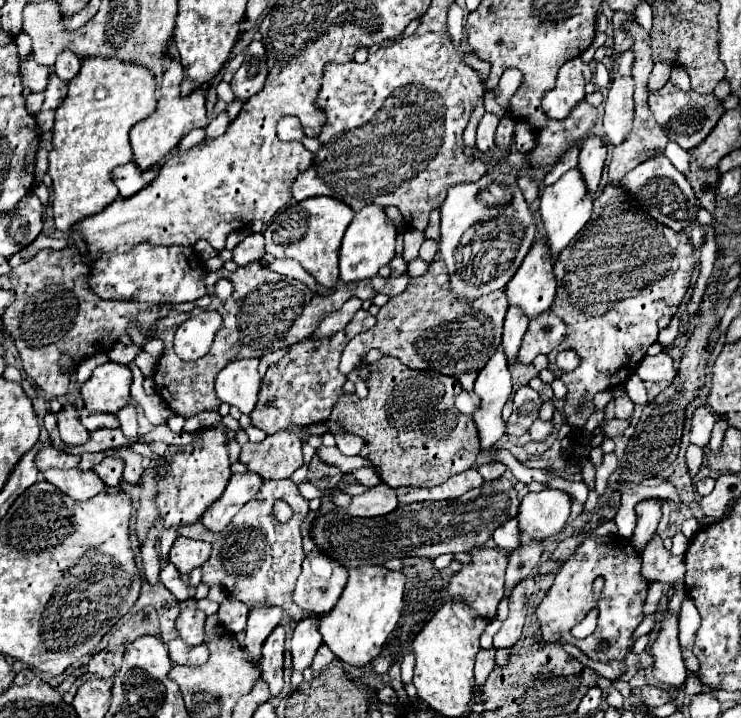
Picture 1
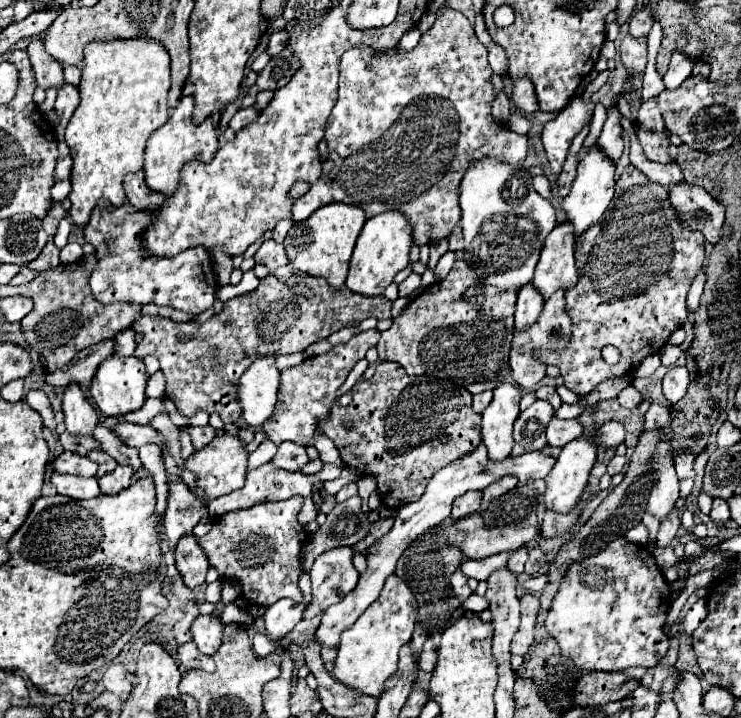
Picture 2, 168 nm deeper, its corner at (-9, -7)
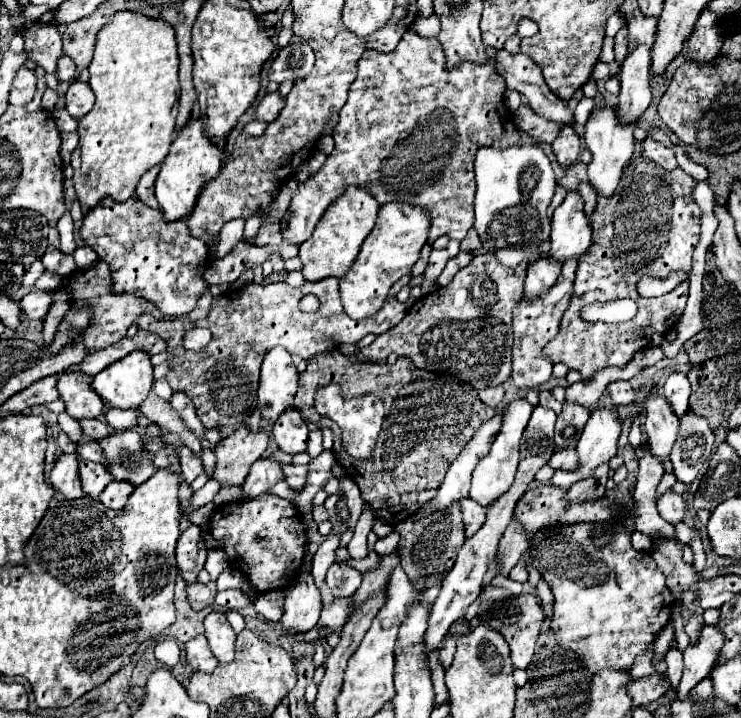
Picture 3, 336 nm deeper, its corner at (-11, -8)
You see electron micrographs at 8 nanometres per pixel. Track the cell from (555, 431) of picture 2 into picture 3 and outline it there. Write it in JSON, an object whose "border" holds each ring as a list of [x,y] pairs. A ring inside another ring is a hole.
{"border":[[[563,403],[563,413],[557,417],[555,423],[555,445],[561,447],[575,447],[579,441],[579,433],[583,431],[587,419],[589,419],[589,409],[577,405],[577,403]]]}

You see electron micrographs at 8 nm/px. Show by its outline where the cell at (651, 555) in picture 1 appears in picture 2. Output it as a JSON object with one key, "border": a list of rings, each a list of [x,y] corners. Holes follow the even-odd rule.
{"border":[[[673,508],[667,514],[667,518],[661,522],[661,528],[659,528],[659,534],[657,534],[657,546],[659,548],[665,548],[673,542],[673,538],[677,536],[679,524],[681,524],[681,512],[677,508]]]}

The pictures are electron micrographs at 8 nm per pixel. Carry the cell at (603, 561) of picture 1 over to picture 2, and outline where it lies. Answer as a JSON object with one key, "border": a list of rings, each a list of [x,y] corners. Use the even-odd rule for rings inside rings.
{"border":[[[623,536],[615,538],[601,554],[573,562],[553,598],[551,610],[545,620],[547,632],[557,640],[563,656],[571,658],[577,668],[585,672],[617,672],[629,666],[657,666],[669,650],[669,640],[663,632],[667,610],[671,606],[671,588],[655,558],[641,544],[627,542]]]}

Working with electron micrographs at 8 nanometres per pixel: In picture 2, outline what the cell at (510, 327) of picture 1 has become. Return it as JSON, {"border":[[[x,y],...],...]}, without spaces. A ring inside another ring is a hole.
{"border":[[[529,282],[527,286],[521,286],[521,292],[517,296],[515,306],[515,328],[529,328],[533,322],[537,322],[541,310],[543,310],[545,298],[541,292],[535,290],[535,286]]]}

